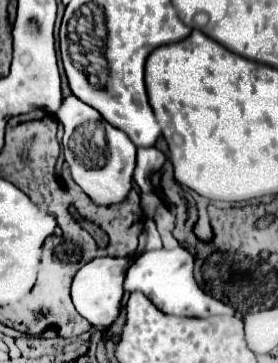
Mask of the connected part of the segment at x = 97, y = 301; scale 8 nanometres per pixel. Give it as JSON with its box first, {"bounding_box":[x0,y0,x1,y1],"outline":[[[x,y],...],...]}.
{"bounding_box":[71,257,131,329],"outline":[[[99,257],[89,261],[87,265],[83,265],[71,285],[71,299],[75,309],[89,321],[93,323],[93,327],[101,329],[101,327],[109,327],[119,311],[121,311],[121,281],[125,279],[125,269],[131,265],[131,259],[119,259],[119,257]]]}

